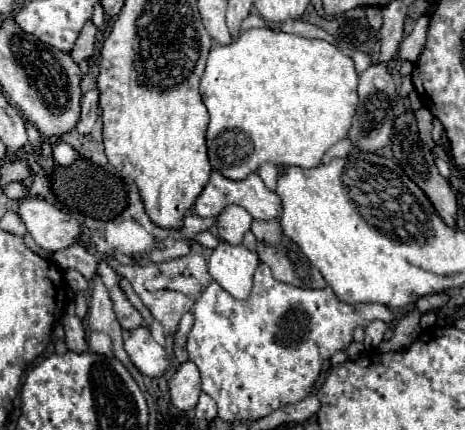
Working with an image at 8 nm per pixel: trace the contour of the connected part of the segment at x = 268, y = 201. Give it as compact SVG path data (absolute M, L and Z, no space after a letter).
M212 172L208 184L204 186L202 194L196 198L192 212L196 216L218 216L222 212L224 206L228 204L238 204L244 210L248 210L248 214L252 214L256 220L272 220L280 216L280 198L276 196L276 192L268 190L264 186L264 182L260 180L258 174L250 174L246 180L226 180L220 172Z

